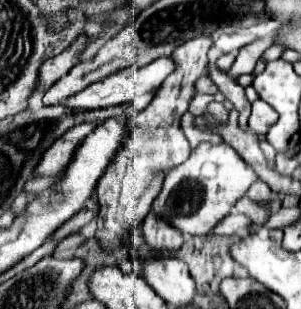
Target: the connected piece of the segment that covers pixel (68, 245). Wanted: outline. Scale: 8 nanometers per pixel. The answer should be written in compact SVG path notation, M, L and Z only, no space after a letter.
M81 233L68 236L57 245L53 255L58 258L72 258L71 251L74 251L83 240L85 237Z

